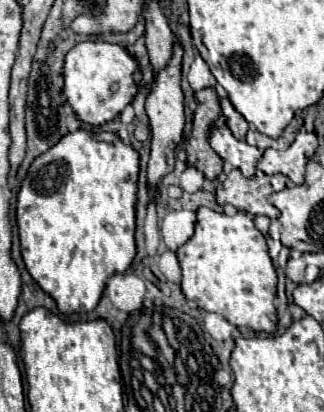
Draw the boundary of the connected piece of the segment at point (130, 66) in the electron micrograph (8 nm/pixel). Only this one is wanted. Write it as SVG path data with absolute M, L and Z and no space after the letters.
M83 41L77 43L65 57L63 65L63 95L75 115L91 127L115 119L137 95L137 61L119 45L105 41Z

